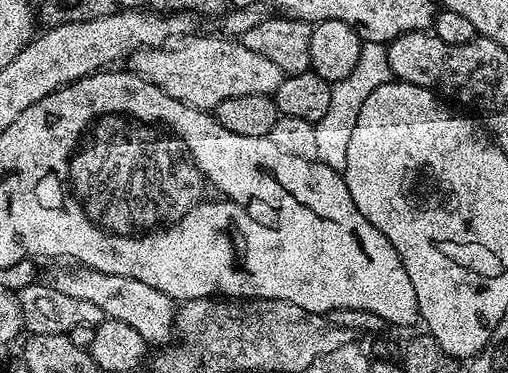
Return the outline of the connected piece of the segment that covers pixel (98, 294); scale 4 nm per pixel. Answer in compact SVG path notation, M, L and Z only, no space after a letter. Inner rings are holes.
M80 265L72 269L74 271L61 271L51 279L51 286L59 289L59 293L68 293L70 297L80 297L82 301L92 301L93 304L99 305L99 309L103 309L107 319L124 321L127 325L131 325L131 329L136 329L146 344L165 345L174 338L175 303L168 295L135 277L99 273L92 271L90 267Z

